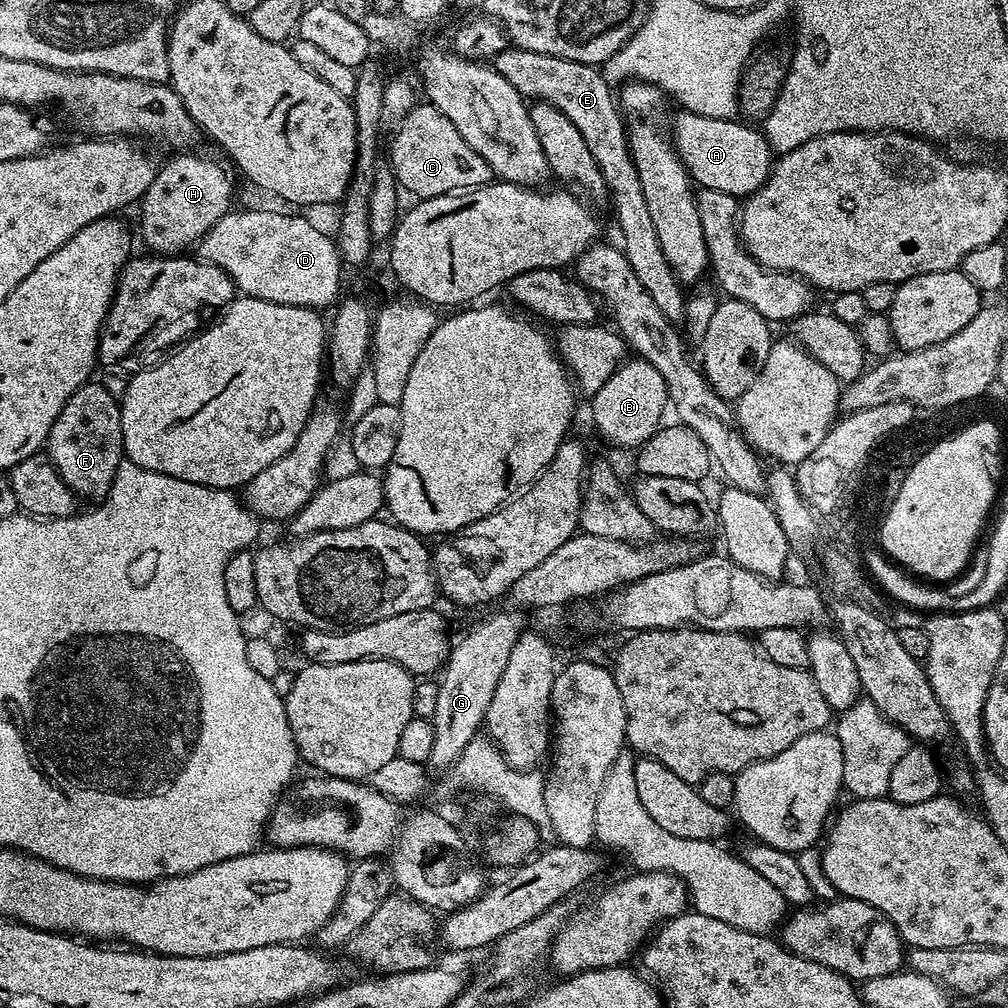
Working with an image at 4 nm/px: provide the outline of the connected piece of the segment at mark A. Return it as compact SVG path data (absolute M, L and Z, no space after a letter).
M683 110L677 111L676 121L670 124L670 139L688 168L688 175L700 188L722 190L737 198L747 198L767 182L772 172L774 153L759 127L739 124L739 119L706 118Z

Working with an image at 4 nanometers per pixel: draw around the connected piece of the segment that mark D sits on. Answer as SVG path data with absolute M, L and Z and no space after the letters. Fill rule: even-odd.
M252 208L249 212L229 210L206 233L198 245L199 259L210 262L222 270L234 282L237 293L250 298L262 298L266 302L278 302L286 306L324 310L327 304L337 303L340 292L340 268L342 261L337 241L315 228L304 216L287 216L284 212L263 212Z

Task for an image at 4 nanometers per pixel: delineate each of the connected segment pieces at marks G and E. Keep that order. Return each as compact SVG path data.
M512 610L516 612L492 612L489 614L485 620L480 620L476 625L473 626L472 629L469 630L468 633L465 634L464 637L461 638L460 641L453 643L451 645L449 654L448 654L448 663L444 665L442 671L438 676L438 703L434 706L434 718L431 720L432 725L434 726L434 751L430 754L430 758L428 759L428 764L431 767L441 768L441 770L447 770L451 768L452 763L456 761L458 757L461 756L462 753L466 750L466 746L472 740L477 739L478 733L476 732L485 727L486 721L488 719L488 707L490 706L490 702L494 698L494 690L498 690L498 682L502 678L502 670L506 670L506 662L510 658L510 650L514 648L516 643L518 642L518 638L524 635L526 631L526 625L524 625L524 616L523 611L520 610Z
M515 46L500 51L492 64L521 96L533 96L533 101L553 104L574 122L574 126L578 126L578 134L586 138L586 146L590 146L590 154L594 154L594 162L598 162L598 168L602 170L607 195L612 195L620 236L624 239L622 251L634 274L638 274L638 282L646 286L650 298L654 298L654 306L658 306L668 320L683 321L686 288L674 274L670 262L666 262L662 246L658 246L658 230L654 230L654 221L650 219L650 210L642 194L642 182L628 152L628 133L613 85L595 65L554 58Z

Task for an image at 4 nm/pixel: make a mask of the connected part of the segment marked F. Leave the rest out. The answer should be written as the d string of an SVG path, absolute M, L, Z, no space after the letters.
M89 382L79 388L74 395L62 406L62 414L54 422L46 441L46 455L52 465L58 470L62 482L77 497L92 502L103 501L116 480L116 471L120 468L121 460L125 459L124 443L122 442L122 422L120 421L120 406L117 397L112 397L102 385Z

